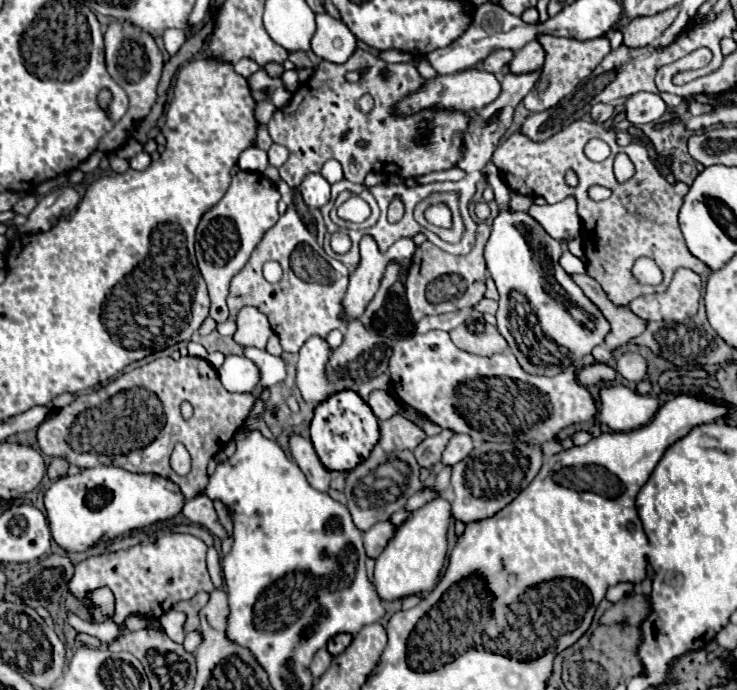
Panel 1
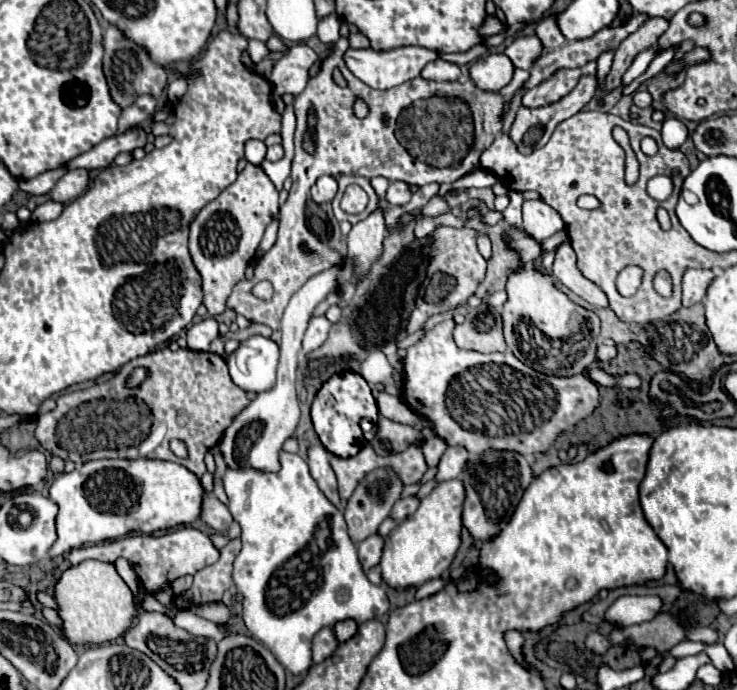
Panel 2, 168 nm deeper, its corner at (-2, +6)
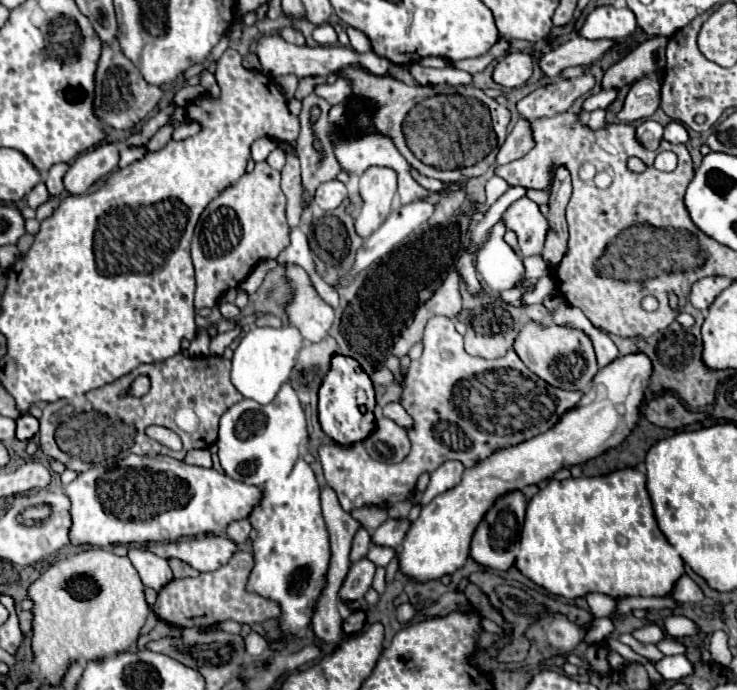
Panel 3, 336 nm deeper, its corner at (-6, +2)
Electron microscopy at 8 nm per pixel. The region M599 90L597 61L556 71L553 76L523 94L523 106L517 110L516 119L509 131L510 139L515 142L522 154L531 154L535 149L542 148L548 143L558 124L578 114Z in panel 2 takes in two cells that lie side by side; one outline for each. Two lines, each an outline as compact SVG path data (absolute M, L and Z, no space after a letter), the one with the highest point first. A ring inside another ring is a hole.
M590 61L583 66L575 68L562 68L540 82L538 86L527 90L522 96L522 104L527 108L540 108L553 104L560 98L567 96L583 75L597 73L597 61Z
M597 73L583 75L579 78L575 88L573 88L567 96L560 98L557 102L541 106L540 108L527 108L524 105L521 106L519 110L517 110L516 119L514 120L514 124L512 124L512 128L510 128L510 139L515 142L519 152L522 154L531 154L535 149L542 148L548 143L548 140L550 140L558 124L568 120L568 118L574 116L574 114L578 114L599 90L600 82L598 82Z

